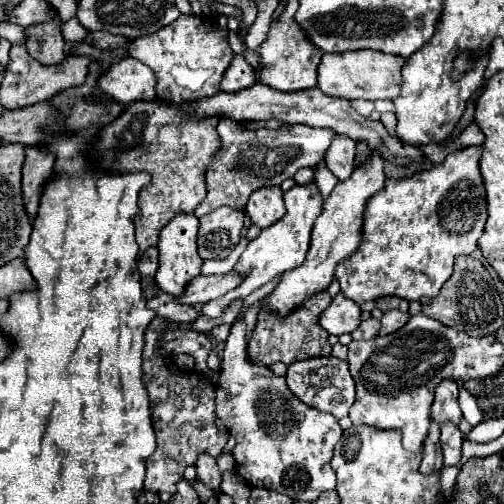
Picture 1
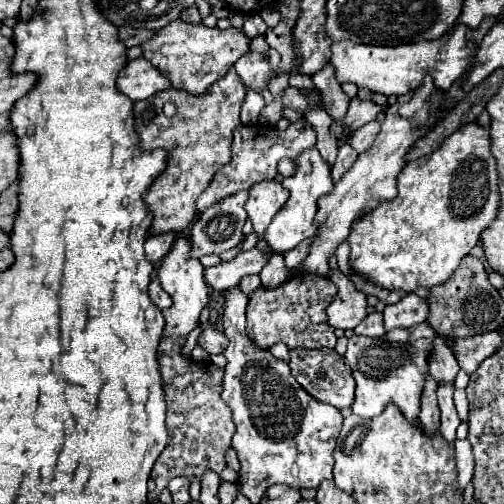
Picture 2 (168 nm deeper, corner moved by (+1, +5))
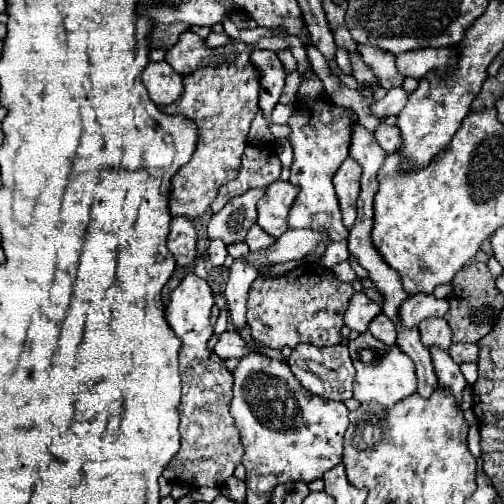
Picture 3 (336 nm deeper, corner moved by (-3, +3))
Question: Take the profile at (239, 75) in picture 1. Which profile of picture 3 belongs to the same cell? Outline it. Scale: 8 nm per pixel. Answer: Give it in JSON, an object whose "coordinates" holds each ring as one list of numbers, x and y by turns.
{"coordinates":[[254,49,250,55,250,63,254,63,254,69,258,69,260,73,260,107,266,115,270,115,282,93,286,69,276,53,266,49]]}

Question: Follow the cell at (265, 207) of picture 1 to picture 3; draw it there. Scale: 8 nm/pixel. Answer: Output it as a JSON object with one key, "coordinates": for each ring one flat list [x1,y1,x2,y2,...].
{"coordinates":[[274,181,266,187,264,197,258,201,258,225,274,239,278,239,286,227,286,215,298,195,298,187,286,181]]}

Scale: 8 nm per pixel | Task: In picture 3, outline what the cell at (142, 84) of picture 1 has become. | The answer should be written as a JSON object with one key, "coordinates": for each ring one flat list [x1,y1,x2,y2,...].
{"coordinates":[[166,61,148,63,142,71,142,83,156,105,170,105,182,95,182,75,176,73]]}

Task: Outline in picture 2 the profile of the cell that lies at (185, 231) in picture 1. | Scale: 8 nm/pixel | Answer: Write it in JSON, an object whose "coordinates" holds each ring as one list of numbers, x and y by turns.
{"coordinates":[[178,235,170,255,160,265,158,277,162,281,164,291,172,297,172,307,164,309,164,337,158,347,158,359,160,359,160,371,164,379,164,391,166,391,166,427,170,431,170,443,160,453,154,469,152,479,156,481,154,495,160,495,166,487,166,483,172,477,188,477,188,479,202,479,206,471,222,473,226,467,224,455,230,449,232,435,236,431,228,405,220,399,222,393,222,375,224,369,217,367,209,361,200,363,188,359,182,355,182,347,186,343,188,333,198,327,200,311,208,305,208,293,210,287,204,281,204,267,198,259,190,257,190,239,184,235]]}

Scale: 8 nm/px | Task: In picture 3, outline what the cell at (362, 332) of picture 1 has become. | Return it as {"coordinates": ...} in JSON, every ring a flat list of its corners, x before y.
{"coordinates":[[380,313,378,317,374,317,374,321,370,323,370,327,368,327,368,331,376,337,376,339,380,339,382,343,386,343,386,345,394,345,396,343,396,325,392,323,392,319,388,319,384,313]]}

